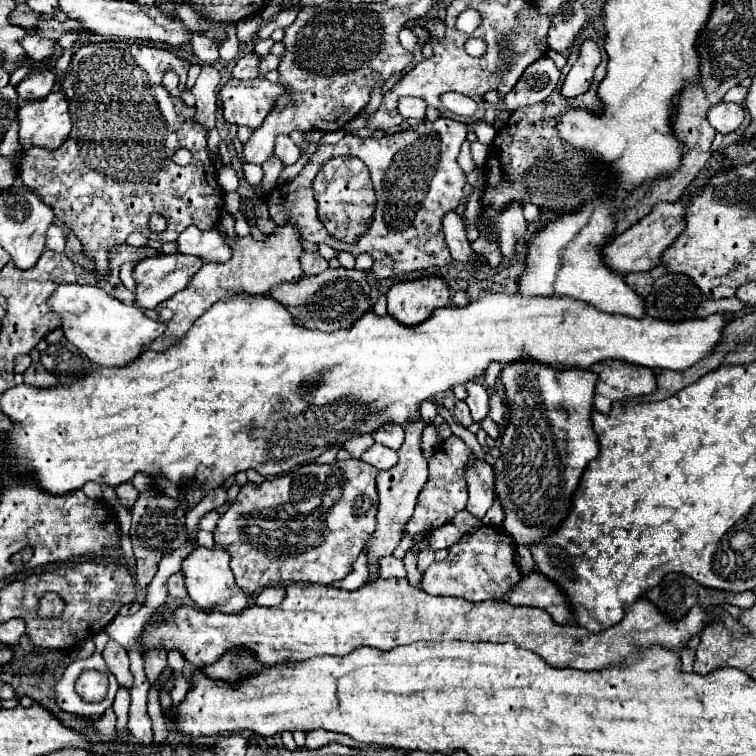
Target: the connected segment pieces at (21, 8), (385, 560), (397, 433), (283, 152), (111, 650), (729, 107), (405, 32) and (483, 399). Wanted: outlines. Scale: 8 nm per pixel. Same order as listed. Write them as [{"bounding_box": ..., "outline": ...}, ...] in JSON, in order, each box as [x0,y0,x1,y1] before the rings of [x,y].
[{"bounding_box":[10,3,40,27],"outline":[[[26,3],[24,5],[16,5],[14,15],[10,15],[10,19],[14,19],[14,23],[18,23],[18,27],[32,27],[34,23],[40,21],[40,15],[34,13]]]},{"bounding_box":[378,557,406,577],"outline":[[[382,557],[378,559],[378,577],[406,577],[406,569],[404,569],[404,563],[402,559],[396,559],[396,557]]]},{"bounding_box":[372,423,404,449],"outline":[[[388,423],[386,427],[378,427],[378,431],[374,431],[372,437],[376,443],[394,443],[394,449],[400,449],[400,445],[404,443],[404,429],[396,423]]]},{"bounding_box":[274,137,300,165],"outline":[[[284,137],[284,139],[276,139],[274,155],[280,157],[286,165],[292,165],[292,163],[296,163],[300,159],[300,149],[292,143],[290,137]]]},{"bounding_box":[102,641,134,689],"outline":[[[108,641],[102,656],[108,669],[110,669],[110,673],[118,679],[118,685],[130,689],[134,683],[134,677],[130,673],[130,661],[128,661],[126,649],[120,647],[116,641]]]},{"bounding_box":[706,103,744,135],"outline":[[[718,103],[708,111],[706,117],[718,133],[726,135],[740,127],[740,123],[744,121],[744,109],[736,103]]]},{"bounding_box":[400,27,418,51],"outline":[[[404,27],[404,29],[400,31],[400,43],[402,43],[402,47],[404,47],[406,51],[414,51],[414,47],[416,47],[418,39],[416,39],[416,35],[412,33],[412,29]]]},{"bounding_box":[466,381,488,433],"outline":[[[468,381],[466,383],[466,389],[468,389],[466,405],[468,405],[470,415],[474,419],[470,431],[472,433],[478,433],[482,419],[488,415],[488,391],[480,383],[476,383],[476,381]]]}]

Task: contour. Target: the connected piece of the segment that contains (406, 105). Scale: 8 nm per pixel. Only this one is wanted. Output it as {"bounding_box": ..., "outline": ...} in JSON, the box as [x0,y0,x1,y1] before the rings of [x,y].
{"bounding_box":[398,97,426,121],"outline":[[[404,97],[404,99],[400,99],[398,109],[404,115],[404,119],[410,119],[410,121],[424,121],[426,119],[426,103],[422,99]]]}

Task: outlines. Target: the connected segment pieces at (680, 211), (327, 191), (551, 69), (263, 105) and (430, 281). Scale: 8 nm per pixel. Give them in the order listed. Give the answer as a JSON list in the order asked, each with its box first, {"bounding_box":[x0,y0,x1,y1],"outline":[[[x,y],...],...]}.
[{"bounding_box":[602,201,684,275],"outline":[[[684,201],[676,203],[658,203],[646,217],[642,217],[636,225],[630,227],[630,231],[624,231],[616,239],[612,239],[604,249],[602,249],[602,259],[604,263],[620,275],[628,275],[634,271],[650,271],[660,263],[662,251],[672,245],[672,241],[678,237],[678,233],[684,227]]]},{"bounding_box":[314,157,376,243],"outline":[[[336,157],[326,161],[314,179],[314,197],[318,201],[318,217],[334,239],[356,243],[368,231],[376,211],[376,195],[368,167],[360,159]]]},{"bounding_box":[504,57,560,113],"outline":[[[548,57],[536,59],[530,67],[526,67],[514,89],[504,95],[506,111],[512,113],[520,107],[542,103],[556,89],[558,79],[560,71],[552,59]]]},{"bounding_box":[220,79,284,129],"outline":[[[228,79],[220,87],[220,99],[224,105],[224,119],[232,125],[246,125],[258,129],[284,87],[266,79]]]},{"bounding_box":[388,277,450,325],"outline":[[[424,277],[416,281],[396,283],[388,293],[388,315],[398,319],[398,323],[418,325],[426,321],[434,309],[446,307],[450,303],[448,285],[438,277]]]}]

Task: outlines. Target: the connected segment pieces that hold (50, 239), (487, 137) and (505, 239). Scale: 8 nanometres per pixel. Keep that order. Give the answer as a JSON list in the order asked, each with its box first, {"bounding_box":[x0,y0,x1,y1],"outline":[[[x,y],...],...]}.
[{"bounding_box":[46,225,66,253],"outline":[[[52,225],[48,229],[48,235],[46,235],[46,249],[50,251],[56,251],[56,253],[62,253],[64,251],[64,245],[66,245],[66,235],[60,227]]]},{"bounding_box":[472,121,496,145],"outline":[[[486,121],[476,123],[472,129],[474,129],[474,133],[476,133],[478,141],[480,141],[480,143],[484,143],[484,145],[490,145],[490,143],[492,143],[492,137],[496,135],[496,129],[494,129],[490,123],[486,123]]]},{"bounding_box":[492,203,528,261],"outline":[[[514,203],[508,209],[504,209],[502,213],[494,215],[492,227],[494,227],[494,231],[498,231],[498,241],[500,241],[502,255],[508,261],[514,261],[516,243],[522,243],[524,235],[528,231],[528,223],[526,223],[526,219],[522,215],[522,207],[518,207]]]}]

